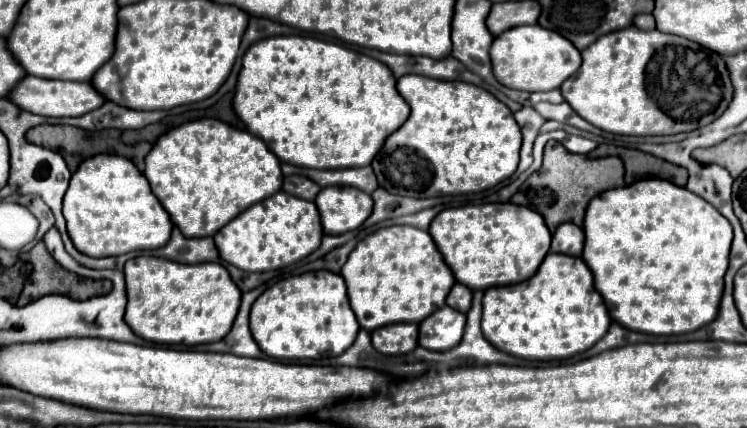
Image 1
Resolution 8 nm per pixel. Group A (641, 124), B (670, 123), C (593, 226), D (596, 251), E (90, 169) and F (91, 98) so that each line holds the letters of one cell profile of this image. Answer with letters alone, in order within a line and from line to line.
A B
C D
E
F

